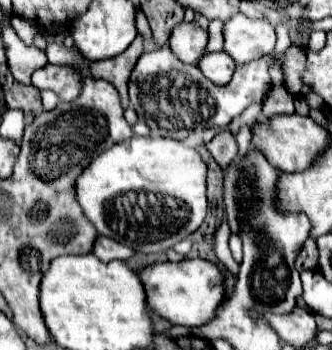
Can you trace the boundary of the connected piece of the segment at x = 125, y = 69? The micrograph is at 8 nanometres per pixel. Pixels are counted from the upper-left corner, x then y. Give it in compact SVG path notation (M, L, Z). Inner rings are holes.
M137 35L135 41L129 45L129 49L123 51L119 57L95 61L89 67L89 73L93 77L99 77L99 79L109 81L119 91L123 109L129 105L129 99L127 99L127 83L129 83L129 75L131 75L131 71L133 71L133 67L137 63L137 59L143 53L143 41L145 41L143 35Z

